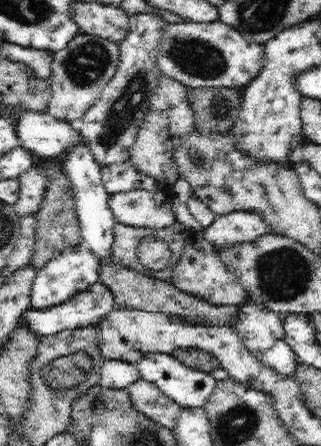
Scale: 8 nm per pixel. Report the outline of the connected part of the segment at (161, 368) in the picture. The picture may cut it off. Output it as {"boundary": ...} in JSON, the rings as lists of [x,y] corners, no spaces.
{"boundary":[[[151,353],[145,355],[136,366],[140,377],[155,384],[169,399],[177,402],[183,408],[201,408],[213,395],[216,380],[207,373],[203,373],[175,359],[173,354]]]}

